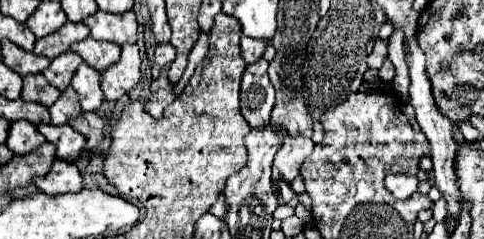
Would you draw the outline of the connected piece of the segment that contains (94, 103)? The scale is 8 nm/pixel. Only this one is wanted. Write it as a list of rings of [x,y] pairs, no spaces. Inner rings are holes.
[[[82,63],[82,67],[78,67],[72,77],[72,87],[78,93],[82,111],[96,111],[102,105],[104,95],[100,89],[100,73],[90,65]]]

